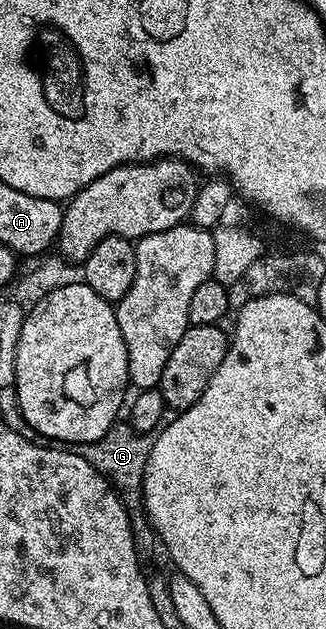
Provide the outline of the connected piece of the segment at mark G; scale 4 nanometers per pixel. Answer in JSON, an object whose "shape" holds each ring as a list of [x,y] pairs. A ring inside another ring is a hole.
{"shape":[[[124,420],[114,422],[103,437],[91,442],[69,442],[65,449],[75,456],[83,456],[85,460],[110,483],[120,496],[120,502],[128,514],[135,540],[136,556],[139,562],[147,564],[153,556],[153,548],[157,546],[157,537],[146,516],[145,497],[142,494],[143,476],[145,475],[147,460],[153,447],[153,434],[138,434],[132,425]]]}

